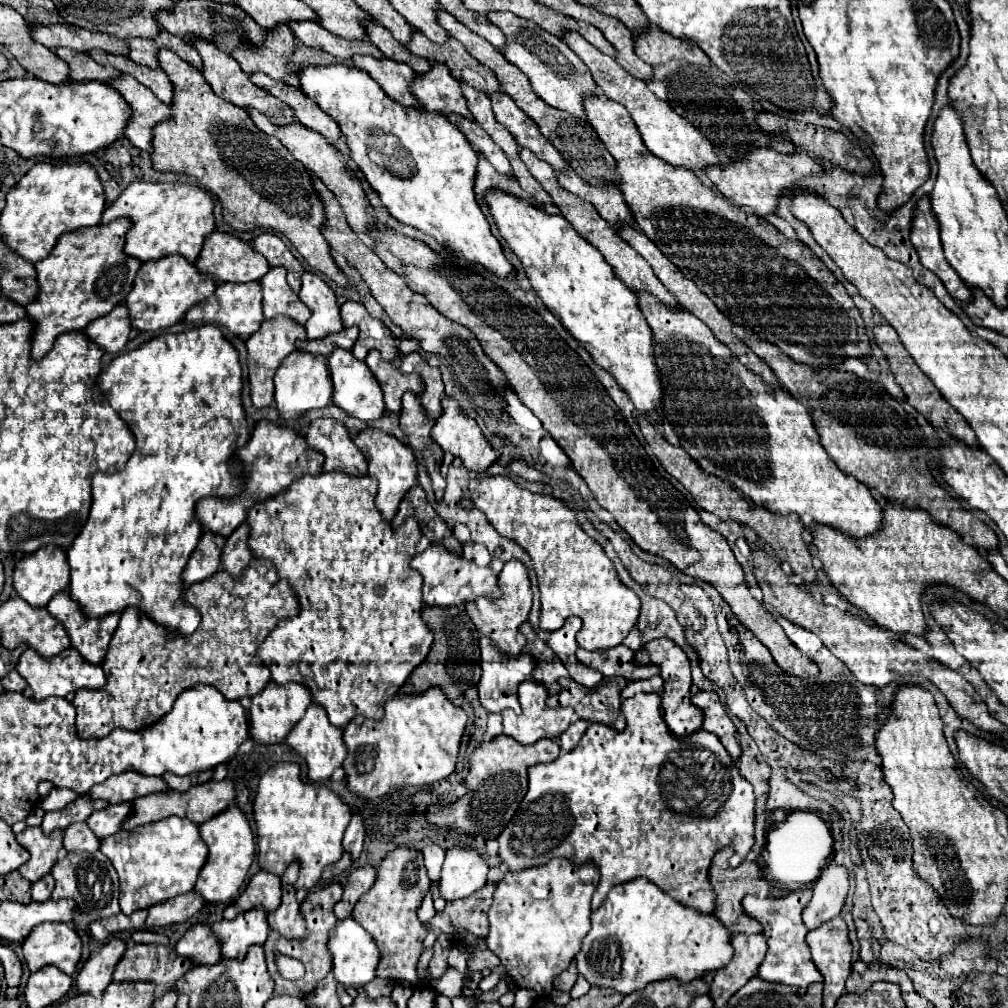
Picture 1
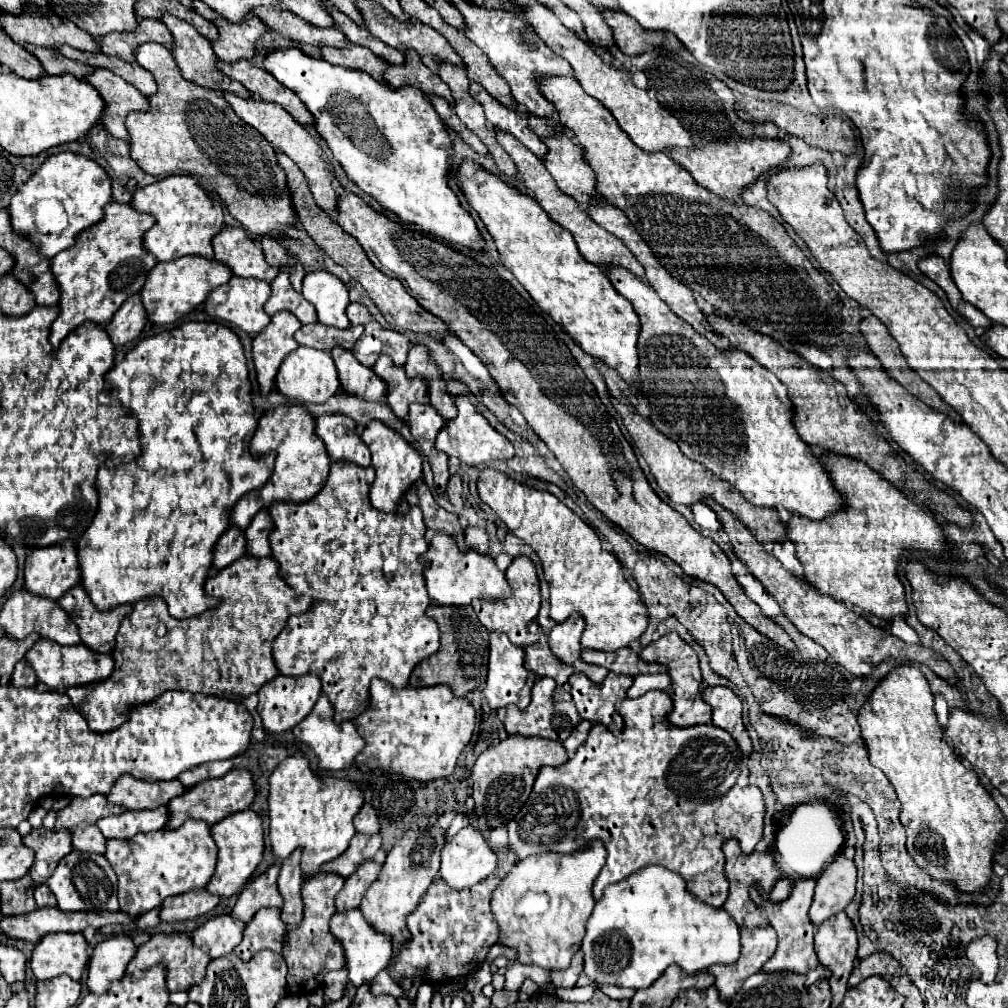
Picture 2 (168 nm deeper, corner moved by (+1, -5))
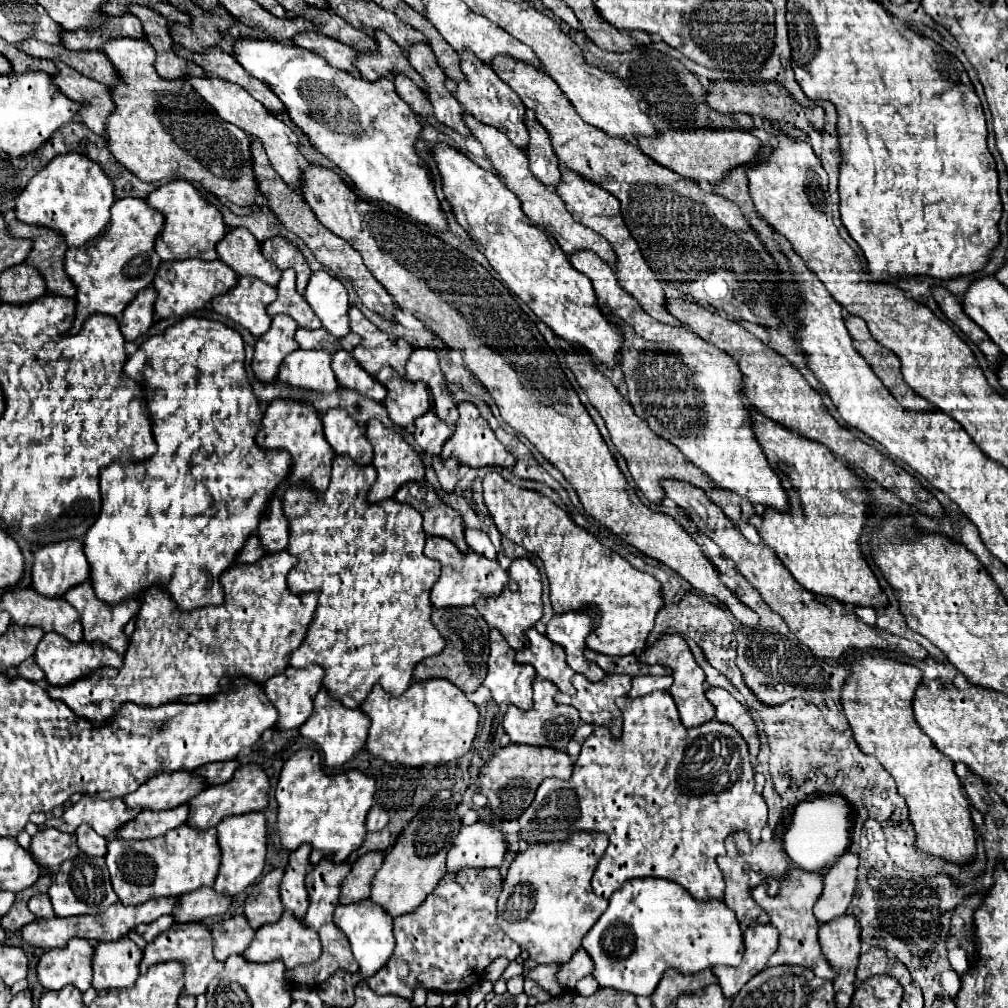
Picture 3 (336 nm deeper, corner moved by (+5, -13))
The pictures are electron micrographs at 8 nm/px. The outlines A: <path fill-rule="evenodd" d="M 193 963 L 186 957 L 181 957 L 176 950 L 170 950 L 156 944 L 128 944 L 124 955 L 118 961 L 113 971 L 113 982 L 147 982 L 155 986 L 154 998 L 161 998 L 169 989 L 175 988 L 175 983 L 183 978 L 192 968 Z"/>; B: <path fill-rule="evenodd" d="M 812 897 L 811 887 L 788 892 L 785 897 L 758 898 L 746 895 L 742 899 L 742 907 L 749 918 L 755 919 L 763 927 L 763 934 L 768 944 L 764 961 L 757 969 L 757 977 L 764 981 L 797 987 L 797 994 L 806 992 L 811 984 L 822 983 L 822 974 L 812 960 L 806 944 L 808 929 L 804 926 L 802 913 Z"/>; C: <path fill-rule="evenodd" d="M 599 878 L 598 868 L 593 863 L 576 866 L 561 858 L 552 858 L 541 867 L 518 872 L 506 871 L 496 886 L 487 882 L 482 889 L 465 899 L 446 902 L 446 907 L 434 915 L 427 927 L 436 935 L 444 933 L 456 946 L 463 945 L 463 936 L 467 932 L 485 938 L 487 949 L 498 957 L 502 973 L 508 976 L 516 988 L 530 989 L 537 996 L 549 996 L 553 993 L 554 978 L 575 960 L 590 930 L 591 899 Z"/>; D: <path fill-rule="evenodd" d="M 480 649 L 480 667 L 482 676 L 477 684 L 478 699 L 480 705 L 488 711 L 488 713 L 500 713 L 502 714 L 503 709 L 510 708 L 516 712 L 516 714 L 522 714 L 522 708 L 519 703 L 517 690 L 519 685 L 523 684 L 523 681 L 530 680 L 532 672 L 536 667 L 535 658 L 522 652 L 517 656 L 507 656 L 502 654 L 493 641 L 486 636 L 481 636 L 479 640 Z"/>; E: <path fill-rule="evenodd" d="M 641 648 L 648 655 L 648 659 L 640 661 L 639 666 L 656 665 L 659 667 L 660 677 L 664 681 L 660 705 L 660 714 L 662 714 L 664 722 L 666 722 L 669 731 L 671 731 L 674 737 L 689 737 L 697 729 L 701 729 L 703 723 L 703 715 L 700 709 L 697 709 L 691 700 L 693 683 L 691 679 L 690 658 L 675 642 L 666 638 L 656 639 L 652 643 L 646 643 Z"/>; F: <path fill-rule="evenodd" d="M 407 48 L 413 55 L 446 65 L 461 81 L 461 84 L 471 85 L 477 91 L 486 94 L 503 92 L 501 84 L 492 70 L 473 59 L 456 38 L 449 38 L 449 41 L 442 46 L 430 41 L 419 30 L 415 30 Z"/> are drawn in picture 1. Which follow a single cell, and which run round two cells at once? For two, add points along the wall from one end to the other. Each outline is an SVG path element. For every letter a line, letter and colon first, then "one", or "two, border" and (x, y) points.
A: one
B: one
C: two, border (495, 886), (492, 902), (486, 914), (488, 930), (485, 937)
D: one
E: one
F: one

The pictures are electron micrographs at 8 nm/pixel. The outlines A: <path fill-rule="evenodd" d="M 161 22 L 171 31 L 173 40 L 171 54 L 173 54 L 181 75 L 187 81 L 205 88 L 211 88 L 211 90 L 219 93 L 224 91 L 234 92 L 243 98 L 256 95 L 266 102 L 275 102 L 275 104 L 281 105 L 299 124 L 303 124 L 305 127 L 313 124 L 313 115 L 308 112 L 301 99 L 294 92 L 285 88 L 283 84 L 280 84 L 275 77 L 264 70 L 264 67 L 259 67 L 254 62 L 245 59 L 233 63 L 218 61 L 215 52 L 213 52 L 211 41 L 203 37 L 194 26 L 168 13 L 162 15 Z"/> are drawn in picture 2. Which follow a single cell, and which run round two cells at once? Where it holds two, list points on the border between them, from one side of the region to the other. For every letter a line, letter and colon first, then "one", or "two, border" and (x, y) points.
A: two, border (218, 61), (216, 63), (217, 66), (229, 77), (238, 81), (251, 95)

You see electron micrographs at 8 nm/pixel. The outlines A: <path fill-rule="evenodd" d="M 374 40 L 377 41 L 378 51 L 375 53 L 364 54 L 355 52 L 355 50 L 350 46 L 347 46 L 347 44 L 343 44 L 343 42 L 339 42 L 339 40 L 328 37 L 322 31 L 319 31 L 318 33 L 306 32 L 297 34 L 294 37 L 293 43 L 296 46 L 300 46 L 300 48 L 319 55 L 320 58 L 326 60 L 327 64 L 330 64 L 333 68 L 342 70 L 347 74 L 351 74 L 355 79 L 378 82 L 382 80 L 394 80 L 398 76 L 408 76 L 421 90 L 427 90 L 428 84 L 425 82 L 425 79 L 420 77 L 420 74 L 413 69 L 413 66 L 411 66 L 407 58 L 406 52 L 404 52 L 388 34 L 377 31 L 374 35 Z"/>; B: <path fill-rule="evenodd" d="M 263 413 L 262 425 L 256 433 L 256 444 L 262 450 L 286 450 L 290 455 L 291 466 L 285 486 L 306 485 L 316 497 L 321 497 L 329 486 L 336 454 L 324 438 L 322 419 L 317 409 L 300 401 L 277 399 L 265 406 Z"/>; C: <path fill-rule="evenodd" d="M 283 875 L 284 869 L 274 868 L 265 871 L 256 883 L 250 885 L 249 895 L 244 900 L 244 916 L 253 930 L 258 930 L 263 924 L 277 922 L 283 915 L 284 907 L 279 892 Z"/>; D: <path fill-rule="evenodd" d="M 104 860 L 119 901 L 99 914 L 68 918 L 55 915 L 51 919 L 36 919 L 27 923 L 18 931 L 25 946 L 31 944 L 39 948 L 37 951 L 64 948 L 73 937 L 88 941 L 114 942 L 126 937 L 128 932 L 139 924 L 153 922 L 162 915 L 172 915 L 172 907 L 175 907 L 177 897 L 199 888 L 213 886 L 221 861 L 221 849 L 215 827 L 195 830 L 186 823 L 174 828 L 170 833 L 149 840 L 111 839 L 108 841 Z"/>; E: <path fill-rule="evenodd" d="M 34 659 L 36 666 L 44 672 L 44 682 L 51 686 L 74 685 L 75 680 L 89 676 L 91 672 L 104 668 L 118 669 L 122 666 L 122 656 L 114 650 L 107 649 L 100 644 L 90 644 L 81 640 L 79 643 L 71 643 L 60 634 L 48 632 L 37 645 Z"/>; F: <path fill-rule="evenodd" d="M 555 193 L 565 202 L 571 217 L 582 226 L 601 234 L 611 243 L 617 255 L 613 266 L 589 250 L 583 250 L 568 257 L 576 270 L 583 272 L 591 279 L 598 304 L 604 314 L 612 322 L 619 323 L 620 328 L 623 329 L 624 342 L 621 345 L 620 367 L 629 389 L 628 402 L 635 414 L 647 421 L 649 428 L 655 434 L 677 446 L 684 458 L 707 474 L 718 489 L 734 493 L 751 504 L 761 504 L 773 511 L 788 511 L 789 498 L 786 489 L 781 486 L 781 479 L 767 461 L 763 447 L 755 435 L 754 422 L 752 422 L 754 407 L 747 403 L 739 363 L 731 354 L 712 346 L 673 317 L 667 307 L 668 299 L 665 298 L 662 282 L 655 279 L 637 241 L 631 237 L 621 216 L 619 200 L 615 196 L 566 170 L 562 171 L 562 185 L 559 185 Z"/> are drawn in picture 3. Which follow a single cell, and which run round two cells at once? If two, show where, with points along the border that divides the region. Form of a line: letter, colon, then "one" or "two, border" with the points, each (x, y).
A: two, border (359, 53), (354, 60), (354, 65), (362, 78)
B: one
C: one
D: two, border (176, 898), (174, 896), (156, 897), (136, 905), (125, 905), (119, 901)
E: one
F: two, border (613, 266), (618, 282), (637, 300), (647, 313), (657, 320), (670, 325), (681, 325)

